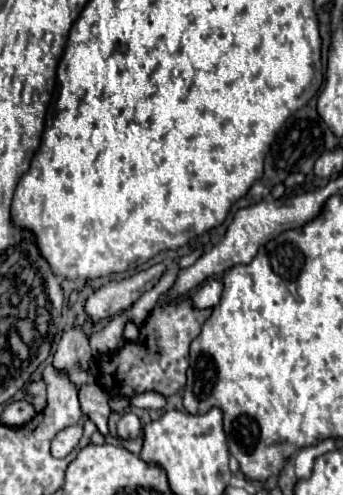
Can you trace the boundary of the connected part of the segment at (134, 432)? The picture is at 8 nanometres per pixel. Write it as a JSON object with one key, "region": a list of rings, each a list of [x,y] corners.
{"region":[[[126,412],[118,420],[118,436],[120,438],[136,438],[136,436],[140,436],[140,432],[142,432],[142,426],[140,426],[140,420],[136,414]]]}

